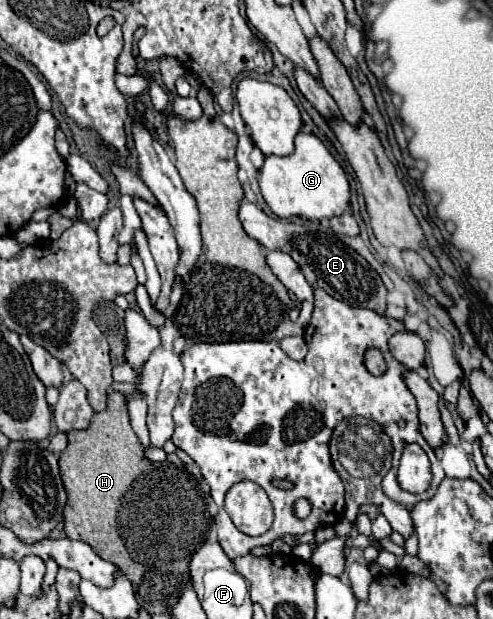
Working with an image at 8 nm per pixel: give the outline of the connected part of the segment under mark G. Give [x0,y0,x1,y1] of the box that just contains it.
[259,132,351,220]

